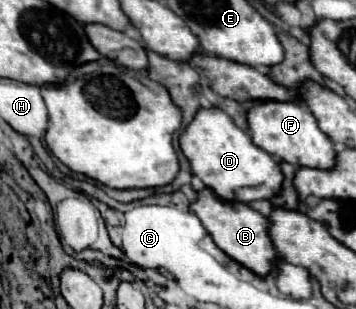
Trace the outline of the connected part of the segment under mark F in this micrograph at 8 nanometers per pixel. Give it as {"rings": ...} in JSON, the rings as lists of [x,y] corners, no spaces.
{"rings":[[[261,102],[255,108],[249,110],[249,134],[253,142],[269,152],[271,156],[277,156],[283,162],[289,162],[293,166],[305,166],[305,168],[321,168],[329,170],[333,164],[337,164],[337,150],[329,136],[321,132],[313,112],[305,104],[295,102]]]}

